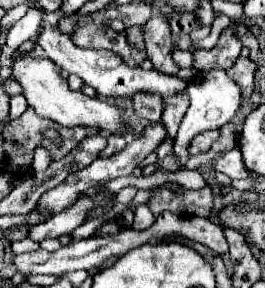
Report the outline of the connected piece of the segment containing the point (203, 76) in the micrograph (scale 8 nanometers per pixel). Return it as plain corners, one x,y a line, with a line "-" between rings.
206,69
200,71
190,83
188,83
188,95
190,95
190,107
180,123
178,135
176,135
176,143
172,153
176,157
180,157
180,161
188,159
188,145
192,141
194,135
198,135
200,131
208,131
208,129
220,129
222,125
230,123
232,117
236,115
236,111
240,109
240,87
236,85
236,81
232,81
224,69

